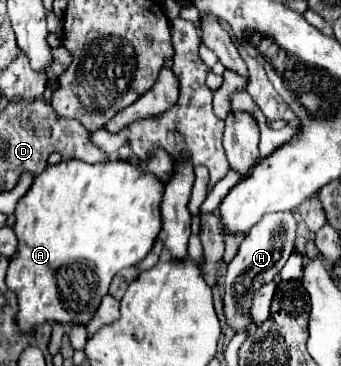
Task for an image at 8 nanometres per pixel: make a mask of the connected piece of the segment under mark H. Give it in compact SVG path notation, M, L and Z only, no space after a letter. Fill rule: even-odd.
M290 210L266 214L266 218L262 218L242 240L234 260L228 264L226 294L224 294L224 314L228 324L236 332L244 330L250 324L250 316L248 316L250 298L262 284L274 282L278 278L290 252L294 250L294 240L296 240L296 218Z

